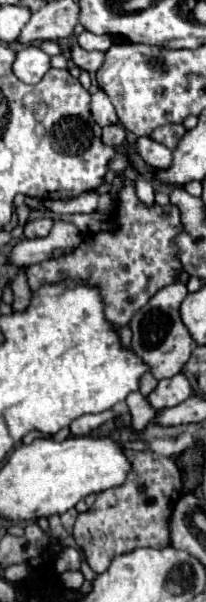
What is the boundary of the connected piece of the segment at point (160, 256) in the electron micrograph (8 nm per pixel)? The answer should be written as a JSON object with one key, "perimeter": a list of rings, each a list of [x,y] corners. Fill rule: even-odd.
{"perimeter":[[[134,182],[122,188],[122,198],[118,198],[114,216],[114,222],[118,224],[116,232],[86,234],[84,242],[74,252],[24,266],[22,270],[32,292],[44,284],[58,284],[62,280],[98,288],[104,302],[106,320],[112,324],[112,328],[120,330],[160,288],[174,282],[176,270],[182,270],[180,262],[176,260],[176,246],[172,242],[174,236],[182,232],[182,224],[178,208],[172,204],[154,204],[152,208],[144,206],[136,196]]]}

